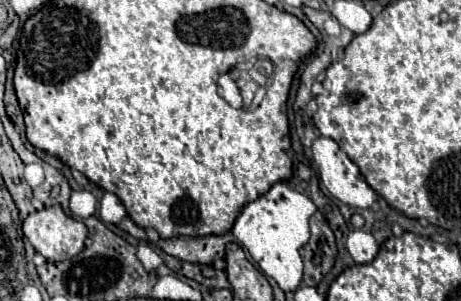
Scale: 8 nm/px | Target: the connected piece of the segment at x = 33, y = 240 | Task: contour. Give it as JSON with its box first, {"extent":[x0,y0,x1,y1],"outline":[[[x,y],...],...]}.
{"extent":[23,205,87,261],"outline":[[[61,205],[29,213],[23,221],[23,233],[35,251],[49,261],[73,259],[87,239],[87,227],[83,221],[65,215]]]}

